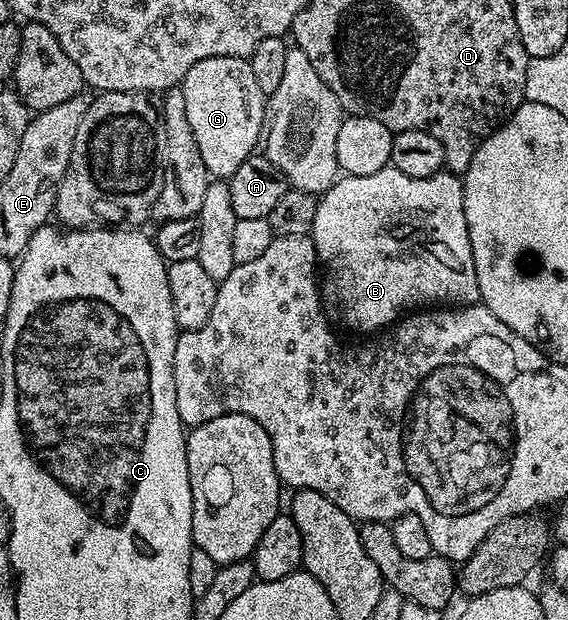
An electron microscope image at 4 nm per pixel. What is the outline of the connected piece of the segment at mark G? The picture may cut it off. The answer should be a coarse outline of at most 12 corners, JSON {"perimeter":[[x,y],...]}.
{"perimeter":[[200,60],[180,89],[209,175],[259,145],[266,95],[251,61]]}

